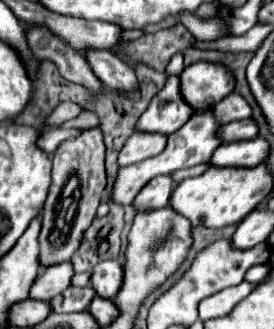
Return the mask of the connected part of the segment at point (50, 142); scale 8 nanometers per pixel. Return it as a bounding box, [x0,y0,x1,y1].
[36,129,80,155]

